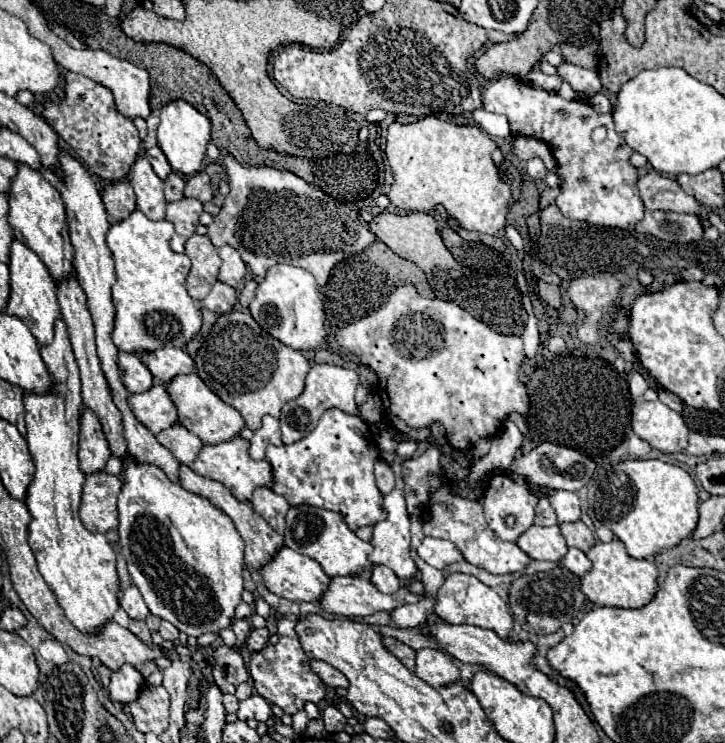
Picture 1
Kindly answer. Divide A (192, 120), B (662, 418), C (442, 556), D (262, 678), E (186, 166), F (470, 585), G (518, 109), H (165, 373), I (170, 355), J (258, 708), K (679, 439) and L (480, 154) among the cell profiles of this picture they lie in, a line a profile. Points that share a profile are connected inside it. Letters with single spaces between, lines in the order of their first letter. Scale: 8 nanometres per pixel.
A E
B K
C
D
F
G
H I
J
L

